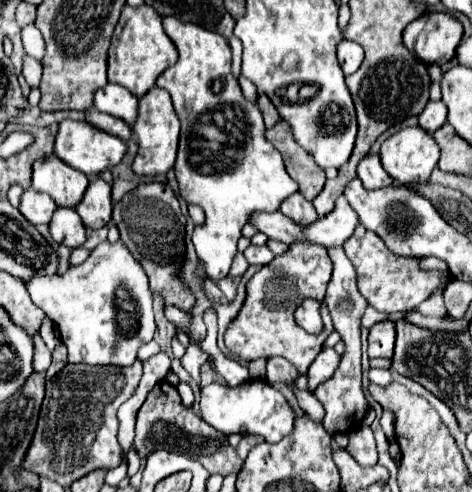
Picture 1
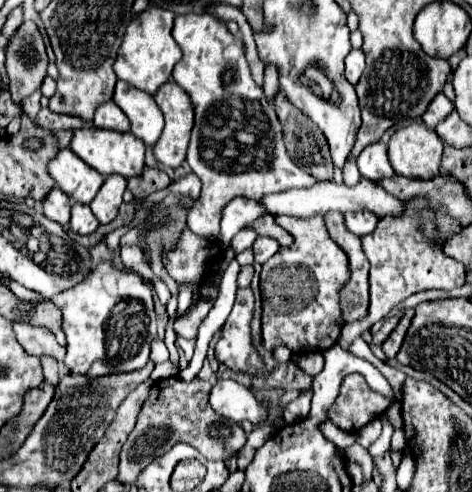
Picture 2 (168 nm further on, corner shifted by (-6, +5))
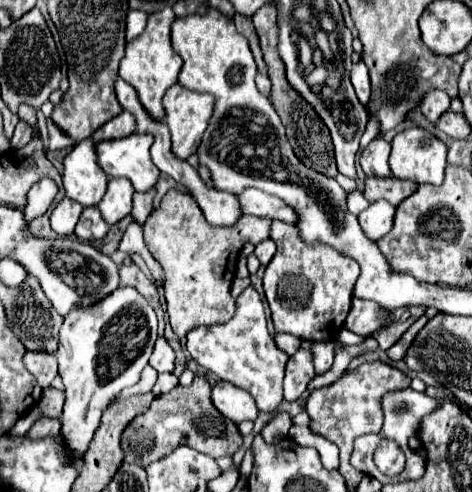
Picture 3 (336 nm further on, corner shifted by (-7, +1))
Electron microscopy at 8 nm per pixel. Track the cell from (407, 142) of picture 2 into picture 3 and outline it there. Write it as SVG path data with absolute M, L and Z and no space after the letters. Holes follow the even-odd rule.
M411 127L411 129L397 133L391 145L393 149L389 155L389 167L391 167L393 177L409 179L415 183L431 183L431 185L443 183L445 167L447 167L447 145L441 139L437 139L433 133L421 127Z

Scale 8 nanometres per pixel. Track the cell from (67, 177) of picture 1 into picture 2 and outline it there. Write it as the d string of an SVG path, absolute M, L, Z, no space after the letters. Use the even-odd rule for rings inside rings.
M68 147L60 149L48 163L48 171L56 187L78 203L90 203L104 183L104 177L78 159Z

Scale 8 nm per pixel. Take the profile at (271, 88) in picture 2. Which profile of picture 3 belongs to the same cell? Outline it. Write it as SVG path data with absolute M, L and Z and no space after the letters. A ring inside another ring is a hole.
M235 13L233 21L235 21L237 31L239 31L241 35L245 35L247 41L249 41L249 47L251 47L251 51L253 51L253 57L255 57L255 63L257 63L257 67L259 67L259 73L267 75L267 69L265 69L265 63L263 63L263 55L261 55L261 49L259 49L259 39L257 39L255 27L253 27L253 23L251 23L251 17L245 17L245 15L241 15L241 13Z

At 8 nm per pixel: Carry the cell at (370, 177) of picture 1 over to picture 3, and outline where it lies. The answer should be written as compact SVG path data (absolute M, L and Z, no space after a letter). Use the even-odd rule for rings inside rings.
M377 137L375 141L371 141L359 155L359 163L361 169L365 171L365 175L373 175L373 177L389 177L389 151L391 151L391 143L385 141L383 137Z

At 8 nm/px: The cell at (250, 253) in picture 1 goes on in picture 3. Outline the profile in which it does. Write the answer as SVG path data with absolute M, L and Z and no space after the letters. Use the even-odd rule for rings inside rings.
M271 239L259 243L259 245L255 247L255 255L257 255L257 259L261 261L261 265L265 267L265 265L271 261L271 257L275 255L275 243L273 243Z

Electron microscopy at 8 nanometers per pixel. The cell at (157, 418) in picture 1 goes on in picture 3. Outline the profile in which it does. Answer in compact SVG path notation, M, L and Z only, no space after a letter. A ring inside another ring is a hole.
M197 375L189 387L175 387L173 391L155 397L145 415L137 415L123 431L121 449L127 463L147 467L149 463L169 455L179 445L189 445L213 459L233 455L243 443L243 437L231 419L219 415L211 403L211 387L203 375Z

